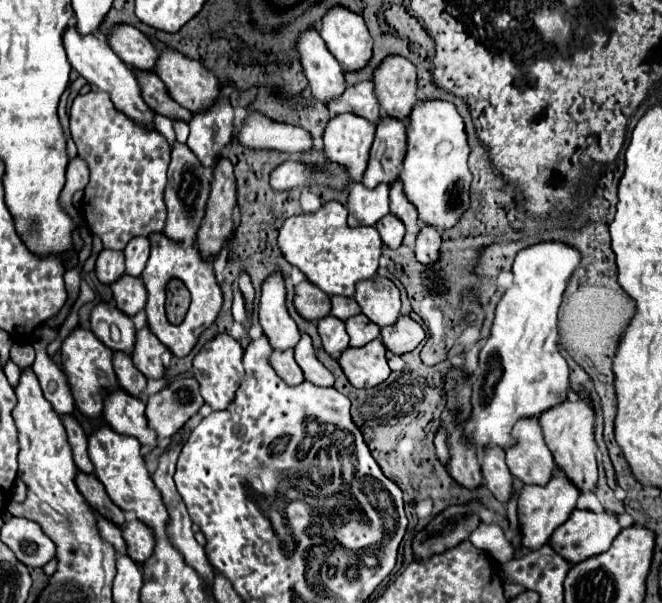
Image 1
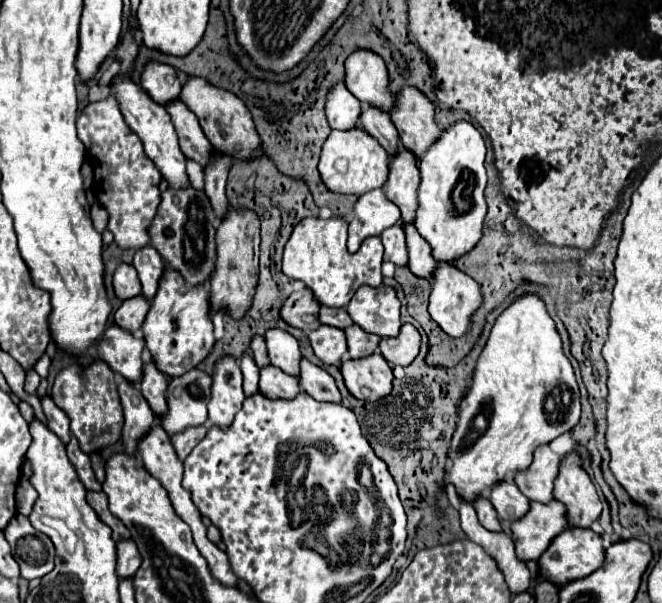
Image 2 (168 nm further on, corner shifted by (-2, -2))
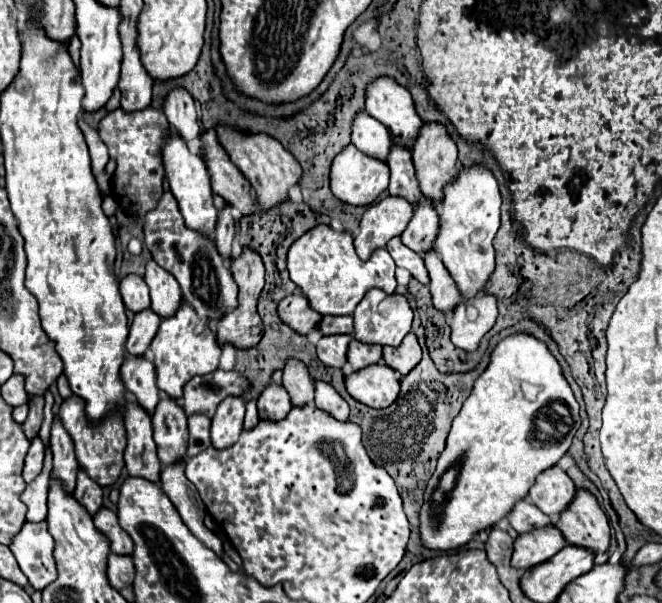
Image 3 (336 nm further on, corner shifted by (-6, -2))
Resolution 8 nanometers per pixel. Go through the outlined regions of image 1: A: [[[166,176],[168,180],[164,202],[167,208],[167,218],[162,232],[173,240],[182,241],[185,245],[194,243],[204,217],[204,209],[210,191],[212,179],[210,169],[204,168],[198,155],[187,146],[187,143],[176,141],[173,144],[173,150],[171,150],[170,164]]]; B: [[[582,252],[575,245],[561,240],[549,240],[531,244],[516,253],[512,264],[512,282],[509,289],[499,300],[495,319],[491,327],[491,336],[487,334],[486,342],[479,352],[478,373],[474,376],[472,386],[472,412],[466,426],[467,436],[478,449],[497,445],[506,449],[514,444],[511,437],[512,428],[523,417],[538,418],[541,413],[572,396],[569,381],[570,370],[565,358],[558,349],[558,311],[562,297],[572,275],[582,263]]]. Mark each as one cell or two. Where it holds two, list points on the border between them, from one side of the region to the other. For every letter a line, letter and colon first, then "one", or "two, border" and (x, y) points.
A: one
B: one

